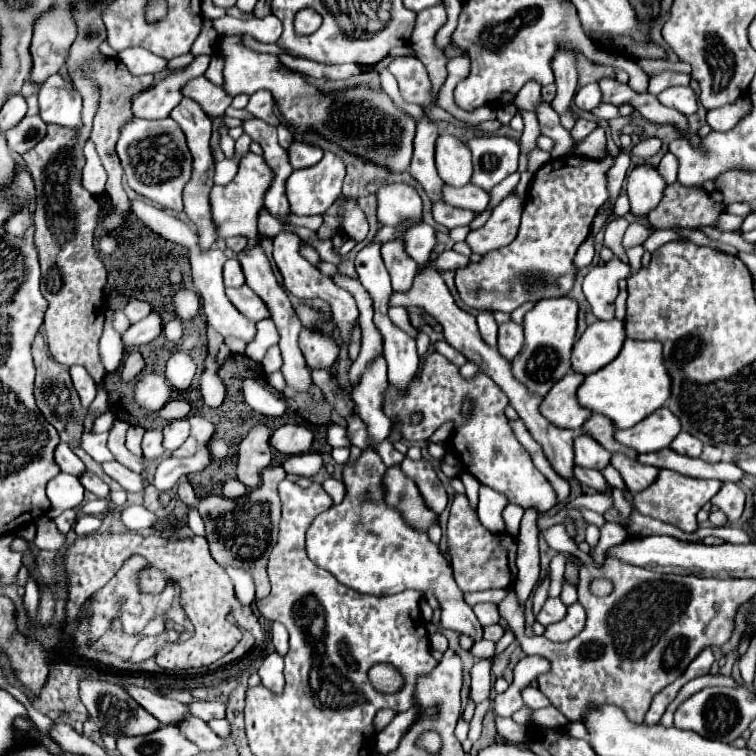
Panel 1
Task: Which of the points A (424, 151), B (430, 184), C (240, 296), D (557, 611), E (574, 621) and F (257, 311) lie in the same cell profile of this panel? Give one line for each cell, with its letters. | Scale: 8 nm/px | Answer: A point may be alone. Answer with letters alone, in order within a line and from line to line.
A B
C F
D
E

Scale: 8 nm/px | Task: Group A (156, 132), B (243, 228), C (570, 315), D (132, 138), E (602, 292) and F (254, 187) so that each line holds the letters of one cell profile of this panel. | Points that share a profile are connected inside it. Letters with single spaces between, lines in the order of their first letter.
A D
B F
C
E

